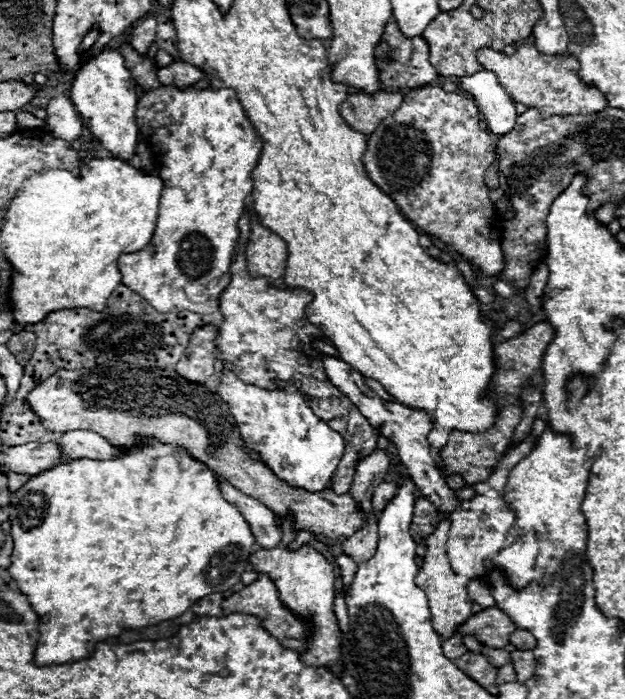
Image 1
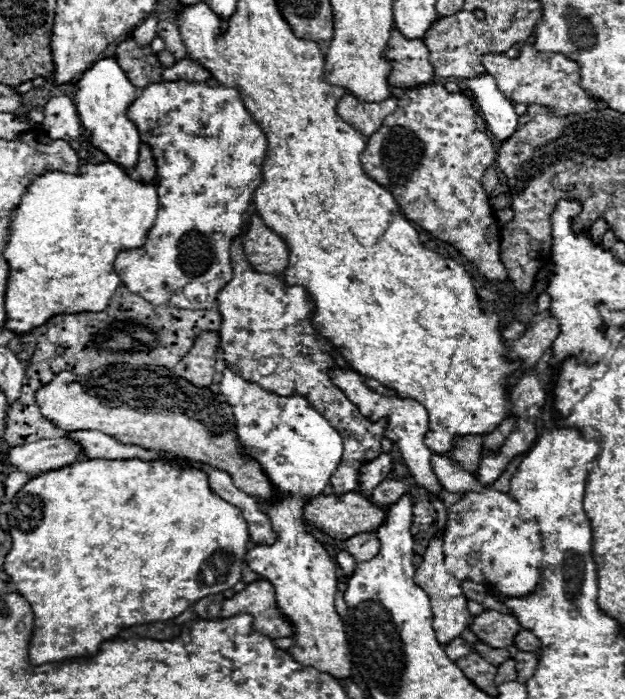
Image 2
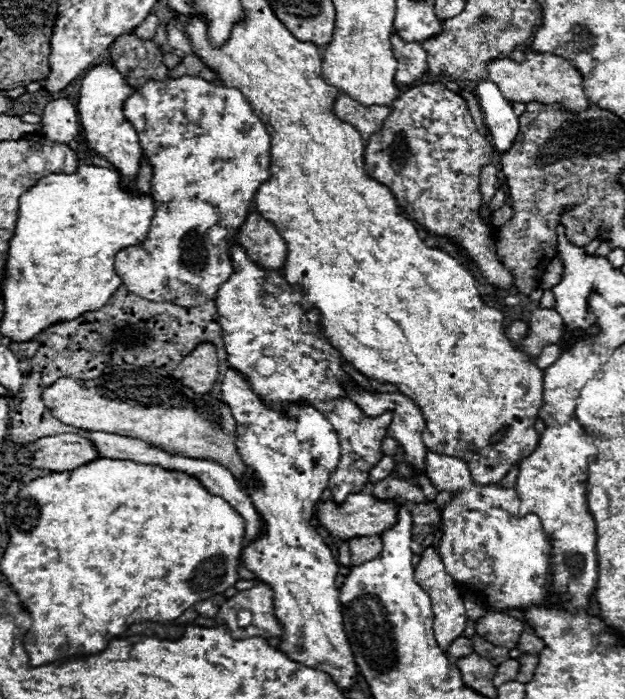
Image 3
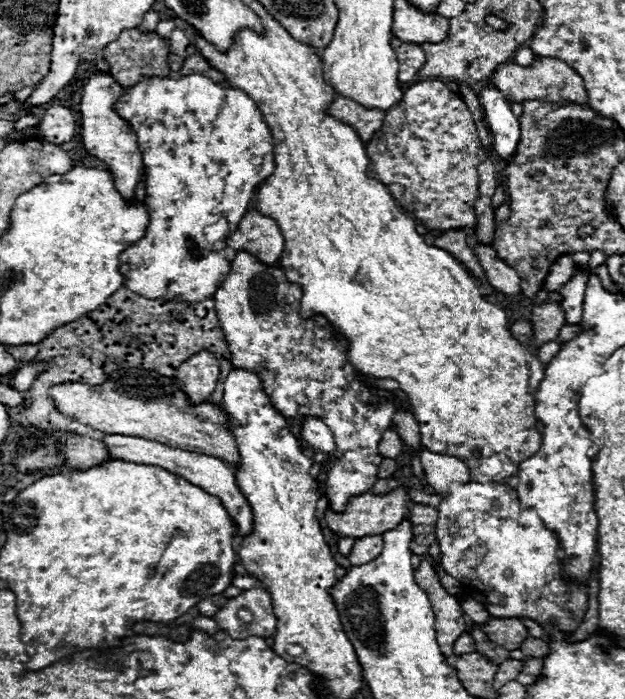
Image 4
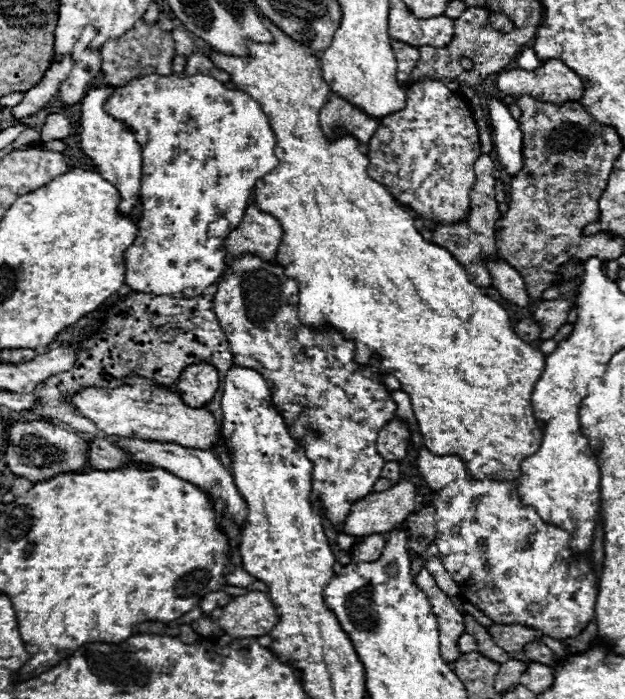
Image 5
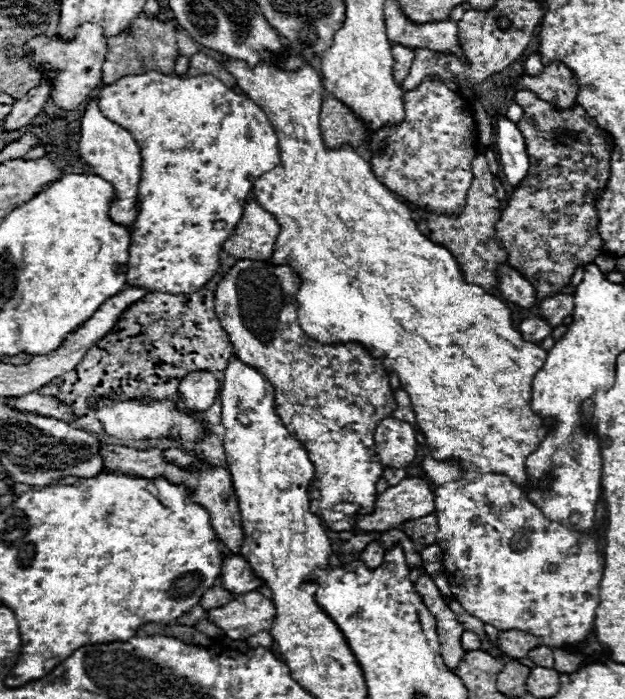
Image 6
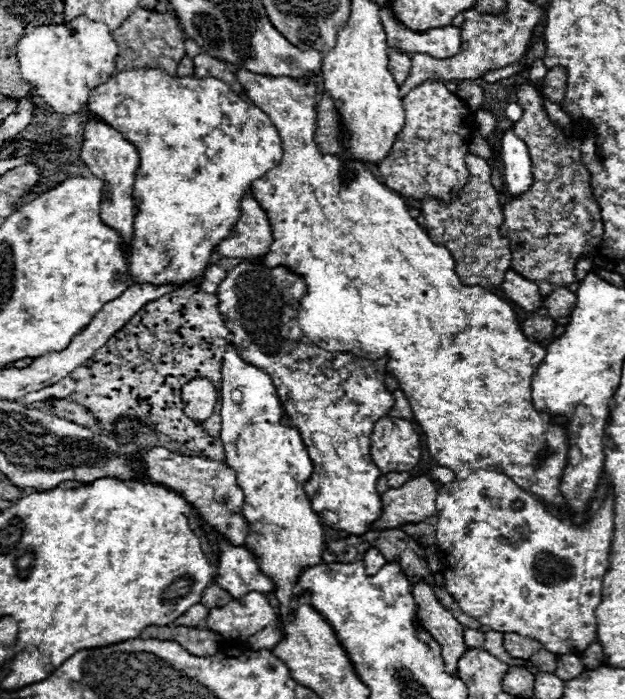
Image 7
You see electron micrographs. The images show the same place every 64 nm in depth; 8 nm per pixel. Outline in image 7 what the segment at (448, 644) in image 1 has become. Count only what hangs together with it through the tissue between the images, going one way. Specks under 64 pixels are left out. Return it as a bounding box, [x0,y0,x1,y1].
[464,628,486,648]

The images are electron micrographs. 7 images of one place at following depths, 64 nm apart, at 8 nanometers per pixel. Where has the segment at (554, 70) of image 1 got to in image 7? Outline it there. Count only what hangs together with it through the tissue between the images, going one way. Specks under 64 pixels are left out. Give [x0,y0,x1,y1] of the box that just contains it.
[542,66,566,104]

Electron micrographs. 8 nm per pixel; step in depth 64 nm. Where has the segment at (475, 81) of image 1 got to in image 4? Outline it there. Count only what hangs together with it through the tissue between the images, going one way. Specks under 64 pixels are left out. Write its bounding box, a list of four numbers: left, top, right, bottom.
[480,88,520,160]

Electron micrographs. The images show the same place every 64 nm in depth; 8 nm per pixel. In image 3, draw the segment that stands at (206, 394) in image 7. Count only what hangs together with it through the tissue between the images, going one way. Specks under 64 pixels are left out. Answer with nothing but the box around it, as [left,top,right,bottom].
[174,342,218,394]

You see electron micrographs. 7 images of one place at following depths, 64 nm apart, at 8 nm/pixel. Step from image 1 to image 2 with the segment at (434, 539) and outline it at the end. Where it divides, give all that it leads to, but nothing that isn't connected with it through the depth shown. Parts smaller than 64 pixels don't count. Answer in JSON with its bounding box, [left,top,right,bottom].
[414,538,472,644]

